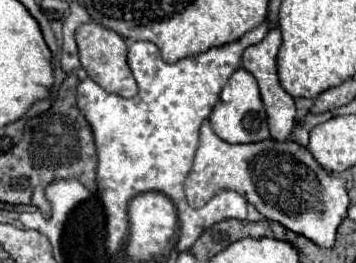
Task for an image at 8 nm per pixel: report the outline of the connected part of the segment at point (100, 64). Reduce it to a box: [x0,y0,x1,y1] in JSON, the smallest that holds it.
[76,23,136,97]

